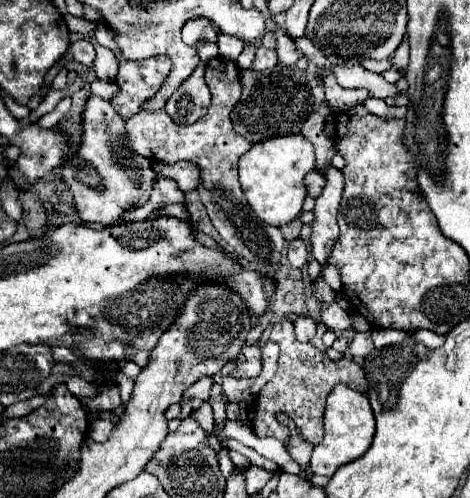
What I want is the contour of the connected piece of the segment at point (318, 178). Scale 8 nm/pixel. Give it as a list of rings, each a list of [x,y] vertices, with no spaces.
[[[312,170],[312,172],[304,178],[304,182],[306,182],[308,194],[310,194],[312,198],[318,198],[320,192],[324,190],[324,186],[326,186],[326,178],[324,178],[324,174],[322,174],[320,170]]]

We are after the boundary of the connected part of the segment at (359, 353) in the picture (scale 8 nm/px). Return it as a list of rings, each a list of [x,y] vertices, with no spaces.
[[[358,332],[350,344],[350,354],[354,358],[366,358],[372,352],[372,348],[374,348],[374,344],[370,338],[370,332]]]

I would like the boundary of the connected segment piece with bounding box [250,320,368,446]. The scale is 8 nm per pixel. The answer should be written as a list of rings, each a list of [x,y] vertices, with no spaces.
[[[282,320],[272,324],[270,330],[270,342],[276,342],[280,346],[280,360],[278,360],[278,372],[276,376],[266,382],[262,386],[262,390],[258,392],[258,396],[254,398],[254,406],[256,406],[256,414],[254,420],[250,422],[252,432],[258,438],[266,438],[266,436],[274,436],[278,438],[284,446],[288,446],[292,432],[288,426],[280,424],[276,420],[278,412],[288,414],[298,430],[298,436],[304,438],[306,442],[310,442],[312,446],[318,446],[324,438],[324,430],[322,430],[322,412],[326,406],[326,396],[330,394],[330,390],[336,384],[346,384],[362,394],[368,392],[368,382],[366,382],[366,374],[362,370],[362,366],[358,366],[352,358],[340,358],[338,362],[332,362],[330,358],[324,356],[324,352],[320,352],[316,346],[312,346],[310,342],[298,342],[294,336],[294,324],[290,320]]]

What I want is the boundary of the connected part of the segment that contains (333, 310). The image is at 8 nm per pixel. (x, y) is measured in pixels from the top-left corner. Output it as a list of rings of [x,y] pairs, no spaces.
[[[330,302],[328,306],[322,306],[320,320],[330,330],[346,330],[346,328],[350,328],[350,316],[348,316],[348,312],[342,310],[336,302]]]

